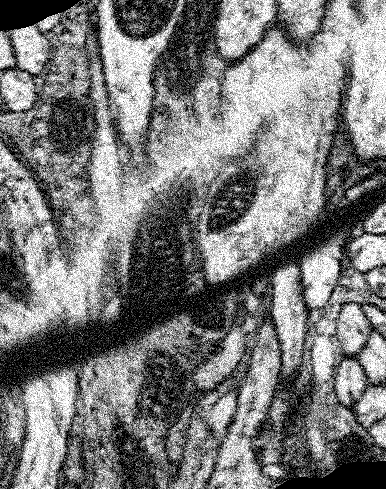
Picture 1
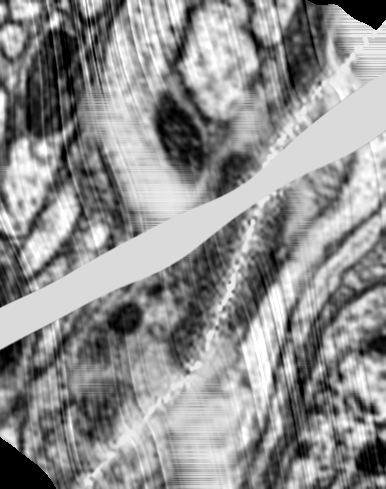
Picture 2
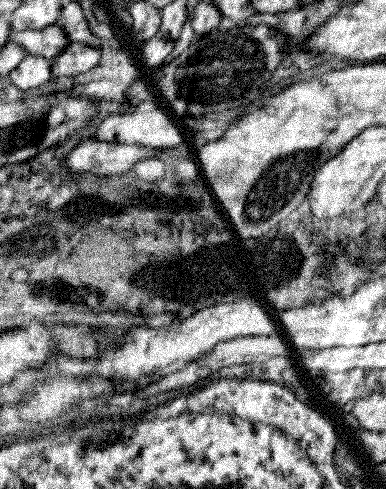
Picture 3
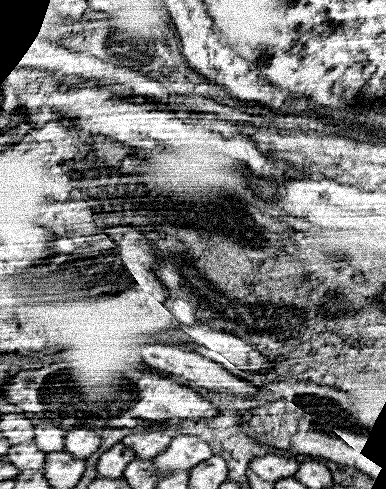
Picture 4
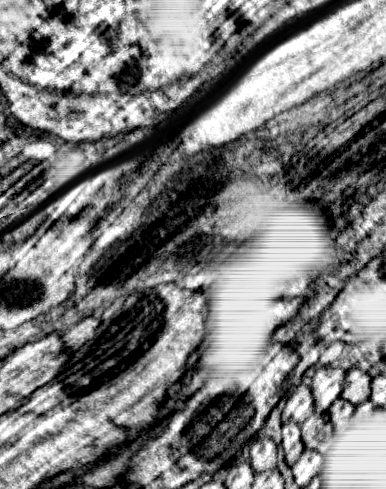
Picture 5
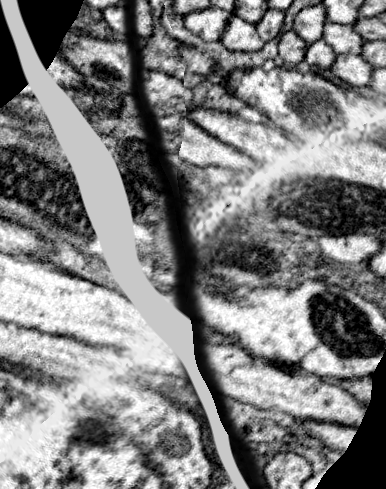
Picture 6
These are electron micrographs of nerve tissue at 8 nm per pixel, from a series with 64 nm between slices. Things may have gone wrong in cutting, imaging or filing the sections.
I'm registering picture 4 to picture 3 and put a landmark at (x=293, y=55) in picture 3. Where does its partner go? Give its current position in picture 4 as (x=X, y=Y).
(x=21, y=377)

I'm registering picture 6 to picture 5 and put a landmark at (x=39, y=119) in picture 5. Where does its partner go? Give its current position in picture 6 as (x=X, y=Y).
(x=202, y=463)

